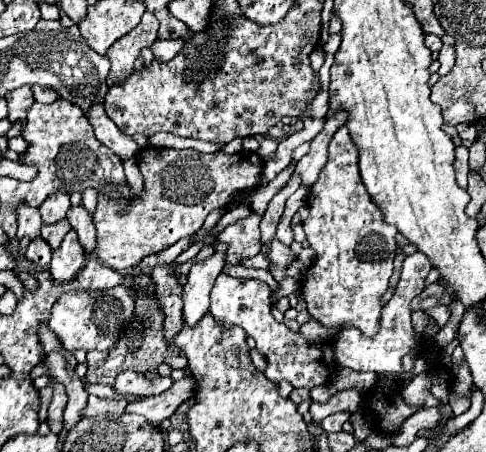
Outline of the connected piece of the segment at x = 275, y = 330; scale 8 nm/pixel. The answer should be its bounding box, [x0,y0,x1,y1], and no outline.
[210,272,334,390]

